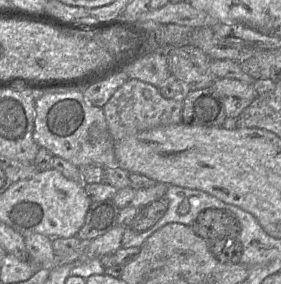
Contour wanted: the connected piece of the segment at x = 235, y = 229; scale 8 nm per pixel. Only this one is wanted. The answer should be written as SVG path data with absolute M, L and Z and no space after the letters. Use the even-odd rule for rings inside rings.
M206 209L201 211L190 224L192 231L205 241L214 239L237 240L240 224L228 211Z

